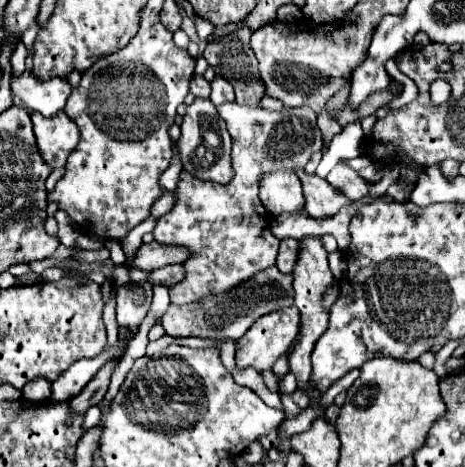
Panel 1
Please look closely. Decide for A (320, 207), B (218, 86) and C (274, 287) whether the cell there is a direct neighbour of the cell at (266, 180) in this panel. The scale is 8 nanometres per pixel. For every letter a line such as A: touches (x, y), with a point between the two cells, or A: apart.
A: touches (302, 188)
B: apart
C: apart

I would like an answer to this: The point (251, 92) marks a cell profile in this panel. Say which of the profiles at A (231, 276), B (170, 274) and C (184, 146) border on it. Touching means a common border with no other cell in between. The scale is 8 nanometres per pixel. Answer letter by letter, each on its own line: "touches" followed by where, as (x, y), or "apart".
A: touches (246, 105)
B: apart
C: apart

